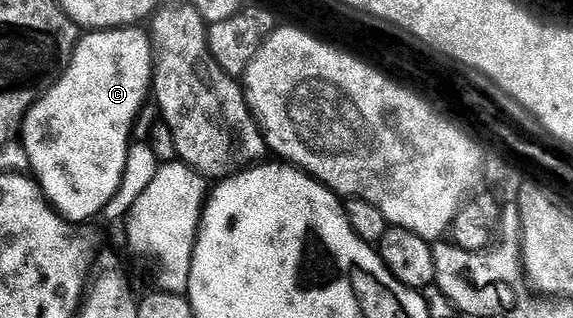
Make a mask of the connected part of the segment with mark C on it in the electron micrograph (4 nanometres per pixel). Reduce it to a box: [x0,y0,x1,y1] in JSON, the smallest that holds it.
[20,27,156,223]

